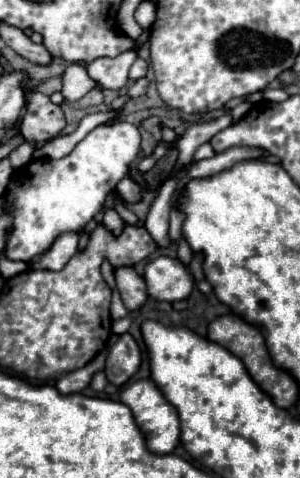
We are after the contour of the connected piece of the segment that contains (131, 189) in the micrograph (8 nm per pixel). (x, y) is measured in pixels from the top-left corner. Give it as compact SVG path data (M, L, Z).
M129 176L119 182L117 192L121 194L121 198L123 198L125 202L137 202L137 200L139 200L139 186L137 186Z

